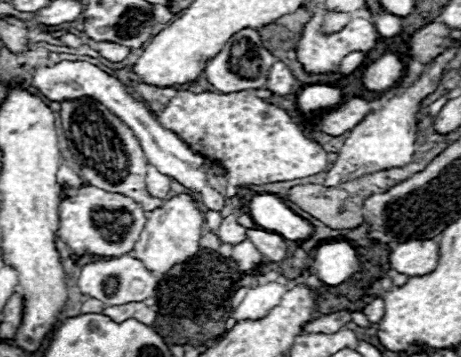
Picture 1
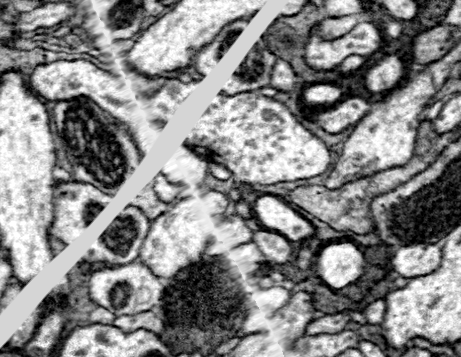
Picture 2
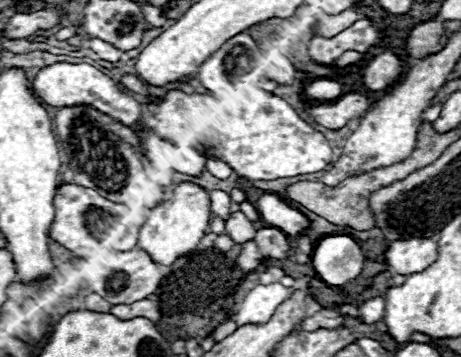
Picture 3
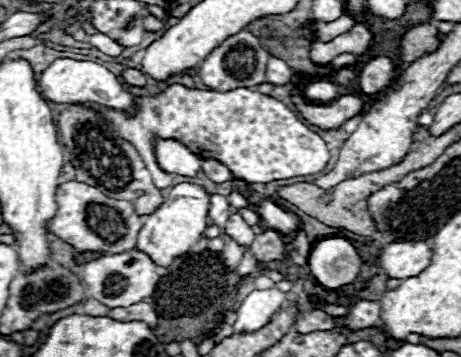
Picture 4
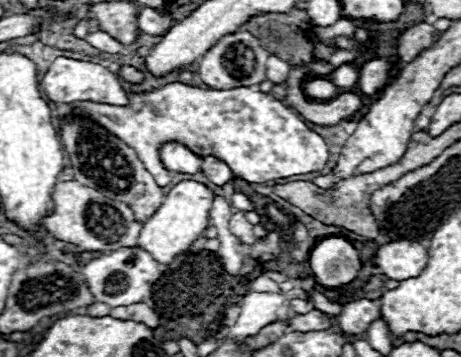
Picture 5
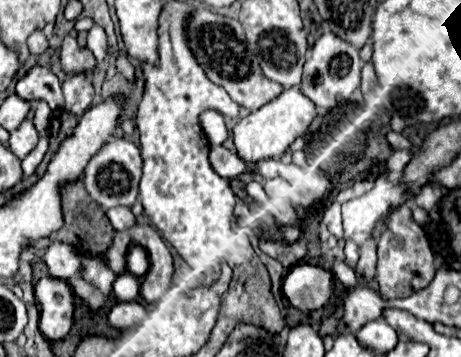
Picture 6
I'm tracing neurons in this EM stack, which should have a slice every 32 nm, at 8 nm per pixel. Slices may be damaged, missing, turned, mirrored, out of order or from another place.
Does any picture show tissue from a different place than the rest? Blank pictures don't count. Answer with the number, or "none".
none

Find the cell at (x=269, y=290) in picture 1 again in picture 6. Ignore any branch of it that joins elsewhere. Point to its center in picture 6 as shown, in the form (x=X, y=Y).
(x=359, y=214)

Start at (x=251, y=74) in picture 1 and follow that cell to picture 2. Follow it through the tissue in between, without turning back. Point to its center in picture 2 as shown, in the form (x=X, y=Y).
(x=247, y=64)

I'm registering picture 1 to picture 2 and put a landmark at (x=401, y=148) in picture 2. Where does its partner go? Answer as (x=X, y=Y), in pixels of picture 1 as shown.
(x=400, y=149)

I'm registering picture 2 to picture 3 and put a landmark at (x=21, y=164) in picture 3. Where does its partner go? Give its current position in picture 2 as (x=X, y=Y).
(x=18, y=158)

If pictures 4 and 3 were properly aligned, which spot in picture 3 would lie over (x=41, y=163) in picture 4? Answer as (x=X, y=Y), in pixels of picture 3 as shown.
(x=38, y=166)

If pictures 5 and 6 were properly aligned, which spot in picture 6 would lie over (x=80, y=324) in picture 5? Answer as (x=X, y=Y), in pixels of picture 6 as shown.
(x=382, y=30)

